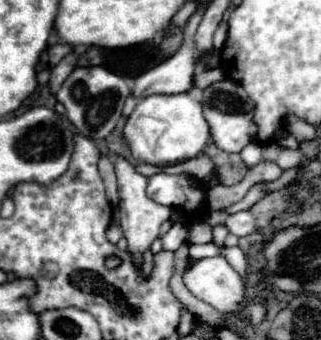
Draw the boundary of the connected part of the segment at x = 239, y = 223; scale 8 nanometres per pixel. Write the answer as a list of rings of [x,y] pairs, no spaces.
[[[237,212],[237,214],[231,214],[227,216],[227,222],[225,222],[227,230],[235,236],[249,236],[253,230],[255,230],[255,218],[251,212]]]

